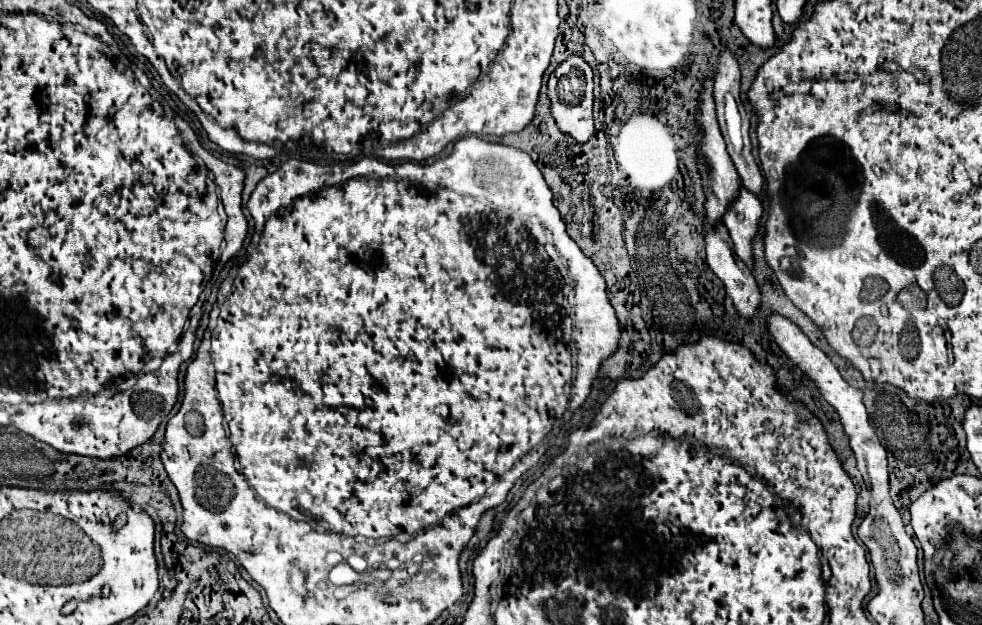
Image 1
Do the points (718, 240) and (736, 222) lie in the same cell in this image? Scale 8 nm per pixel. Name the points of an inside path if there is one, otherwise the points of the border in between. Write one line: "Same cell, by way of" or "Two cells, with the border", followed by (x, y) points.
Two cells, with the border (723, 224), (728, 228), (729, 238), (732, 240), (733, 252), (736, 252), (736, 257), (751, 270)

